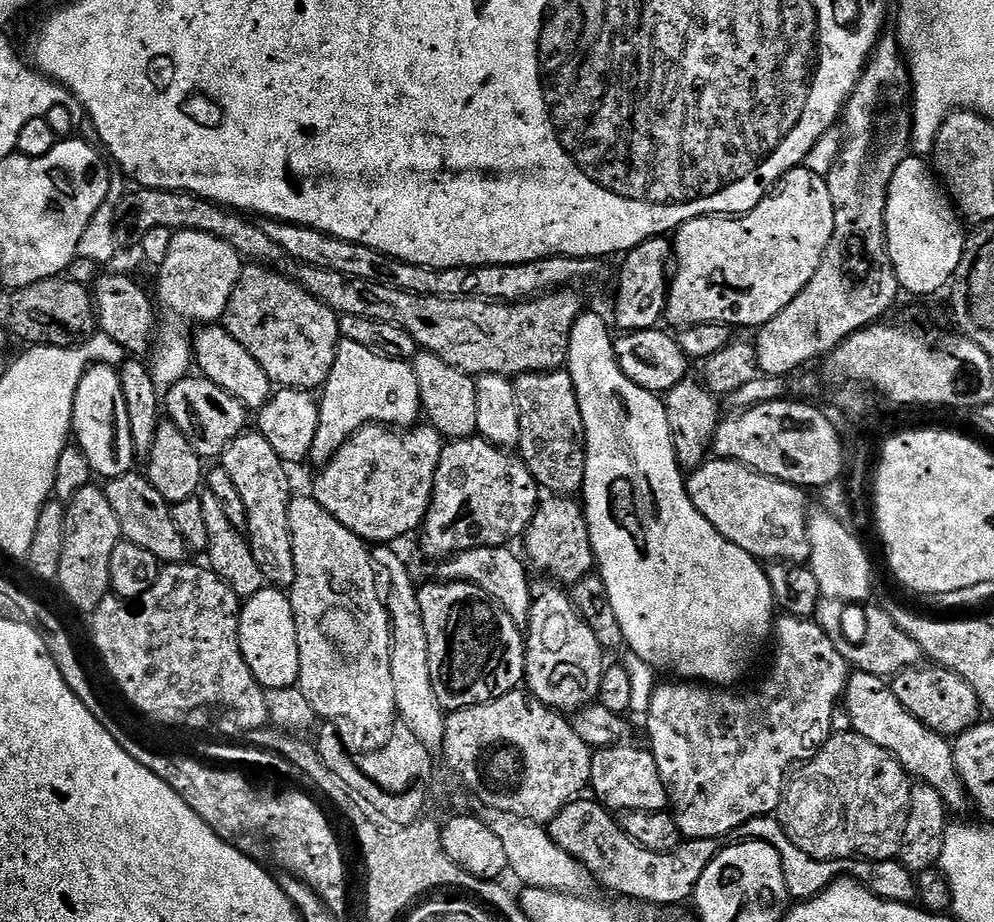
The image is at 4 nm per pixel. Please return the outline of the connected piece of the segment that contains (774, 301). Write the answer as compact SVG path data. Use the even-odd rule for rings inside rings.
M805 166L790 169L780 179L779 184L769 191L764 200L758 202L758 206L754 206L754 210L750 210L742 216L700 216L697 220L686 221L674 233L674 268L677 268L677 272L675 270L671 273L668 285L667 322L669 320L670 323L676 324L675 326L705 324L706 322L718 322L729 326L741 324L744 328L758 330L766 322L770 322L770 318L774 318L782 310L786 310L786 306L790 306L790 302L794 302L794 298L798 298L798 294L802 294L802 290L808 285L810 278L814 278L814 274L826 254L826 246L830 246L830 234L833 230L833 203L830 202L827 179L816 172L810 171Z

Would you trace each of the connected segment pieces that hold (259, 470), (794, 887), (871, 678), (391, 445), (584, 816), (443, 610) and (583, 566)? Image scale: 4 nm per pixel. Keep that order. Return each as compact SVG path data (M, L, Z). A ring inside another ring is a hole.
M245 430L238 438L230 441L224 449L222 466L234 481L242 502L246 502L248 519L246 535L248 545L254 554L254 562L258 562L265 581L271 587L281 590L291 589L296 570L288 513L294 495L292 484L288 481L289 469L280 456L274 454L274 446L266 442L266 438L259 430Z
M775 815L759 816L750 822L746 822L741 828L735 828L731 834L731 839L736 842L745 840L761 840L774 850L778 850L780 861L782 862L782 874L786 878L786 890L793 901L803 902L813 900L822 893L835 880L851 878L872 889L872 893L878 898L898 902L899 904L912 904L916 900L916 876L901 864L899 859L891 860L819 860L806 850L798 850L794 842L786 834L786 830L780 825L779 819Z
M853 671L844 687L842 702L846 710L850 710L852 731L866 738L866 742L882 746L882 750L889 752L913 781L928 784L938 790L949 813L956 814L970 808L968 791L954 762L953 745L945 737L930 730L921 720L914 718L914 714L910 714L910 710L898 702L891 683L885 677Z
M368 424L359 428L317 471L310 495L346 530L373 545L388 546L399 536L415 533L430 510L434 474L446 443L437 428L420 427L397 430L387 424Z
M577 798L567 804L547 825L548 833L566 854L570 854L592 875L593 881L624 896L645 900L648 904L680 904L696 894L698 878L706 874L706 866L725 847L723 839L684 840L673 852L658 854L638 846L620 828L613 813L595 799Z
M464 580L435 582L419 589L422 622L426 626L426 642L430 646L430 682L434 682L434 695L445 713L456 712L479 704L488 704L506 694L517 691L525 683L524 653L526 636L495 600L478 586Z
M553 495L545 499L536 509L528 531L522 537L531 567L535 571L537 568L540 572L549 572L556 579L553 581L564 586L577 584L582 577L589 575L596 562L584 509L574 501L576 500L567 495Z

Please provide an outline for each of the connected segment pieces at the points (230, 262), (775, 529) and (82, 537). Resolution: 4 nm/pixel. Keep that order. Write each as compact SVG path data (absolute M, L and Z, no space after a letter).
M178 231L173 233L165 261L158 266L159 274L154 296L163 311L165 308L170 315L177 316L180 320L193 320L196 326L215 325L223 321L224 311L230 302L230 294L234 294L234 286L238 286L238 278L241 277L243 269L243 257L224 240L206 234L205 231Z
M709 458L705 460L704 465L700 468L691 469L686 483L688 485L688 497L690 498L690 502L694 502L698 514L702 514L702 518L706 518L706 522L710 522L710 526L714 526L714 530L718 530L718 534L722 534L727 540L734 542L734 546L742 546L742 550L746 550L746 554L755 556L761 562L783 562L786 564L804 564L811 557L812 547L808 541L810 507L808 508L808 500L804 497L807 496L805 489L796 488L793 484L787 484L778 478L770 478L766 474L755 472L753 468L747 468L736 460L721 460L719 458Z
M96 482L82 486L82 490L67 501L64 513L66 542L62 545L62 566L56 580L65 598L78 611L91 614L110 594L110 558L114 555L114 546L122 539L118 514L114 514L110 498L106 498L103 487Z

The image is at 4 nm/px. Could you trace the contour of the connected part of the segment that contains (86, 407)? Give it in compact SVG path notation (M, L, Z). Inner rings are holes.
M94 364L86 370L74 396L72 436L75 447L86 454L93 473L104 476L105 481L133 471L138 457L134 450L134 438L130 438L130 418L126 415L126 397L122 395L120 373L111 364Z

